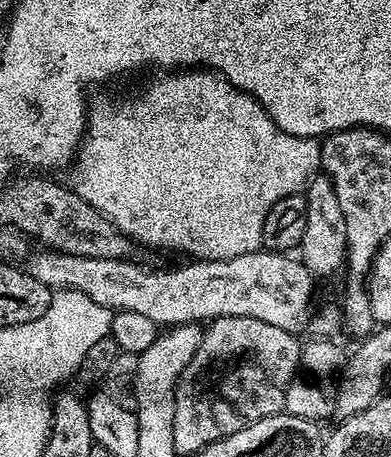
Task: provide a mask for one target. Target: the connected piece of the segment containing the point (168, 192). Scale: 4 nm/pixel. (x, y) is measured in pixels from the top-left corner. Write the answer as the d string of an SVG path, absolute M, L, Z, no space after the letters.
M190 68L185 72L167 74L170 74L167 78L158 78L155 82L148 83L135 96L134 102L114 103L110 98L102 98L95 106L93 103L89 107L88 137L81 143L76 155L76 165L73 167L73 170L75 169L73 190L84 201L92 203L97 210L106 212L109 211L110 206L110 178L126 178L126 183L122 186L123 194L114 202L115 214L112 214L112 221L119 230L129 234L138 244L147 242L150 246L167 246L170 250L183 250L184 253L190 254L186 256L191 259L208 262L228 260L263 249L264 220L272 204L276 204L276 200L284 200L284 196L301 194L305 191L310 179L319 169L322 160L321 145L315 139L297 138L281 130L268 116L266 109L251 94L237 90L230 81L209 68Z

